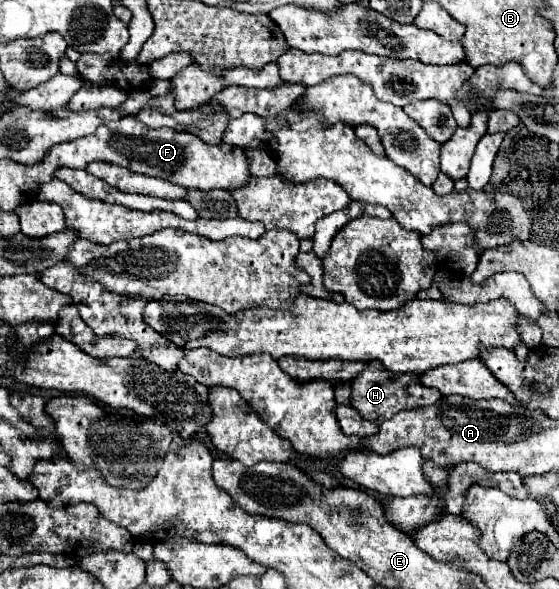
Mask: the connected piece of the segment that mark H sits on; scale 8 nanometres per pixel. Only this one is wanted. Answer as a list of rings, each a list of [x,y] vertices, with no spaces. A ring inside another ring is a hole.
[[[371,360],[367,362],[365,370],[361,374],[357,374],[353,380],[353,408],[367,420],[373,420],[375,424],[381,424],[385,420],[389,420],[391,416],[395,416],[395,412],[401,410],[413,410],[413,408],[421,408],[421,406],[431,406],[441,398],[441,392],[435,388],[427,388],[419,382],[419,374],[407,372],[407,374],[399,374],[399,372],[391,372],[387,368],[383,368],[383,364],[379,364],[379,360]]]

